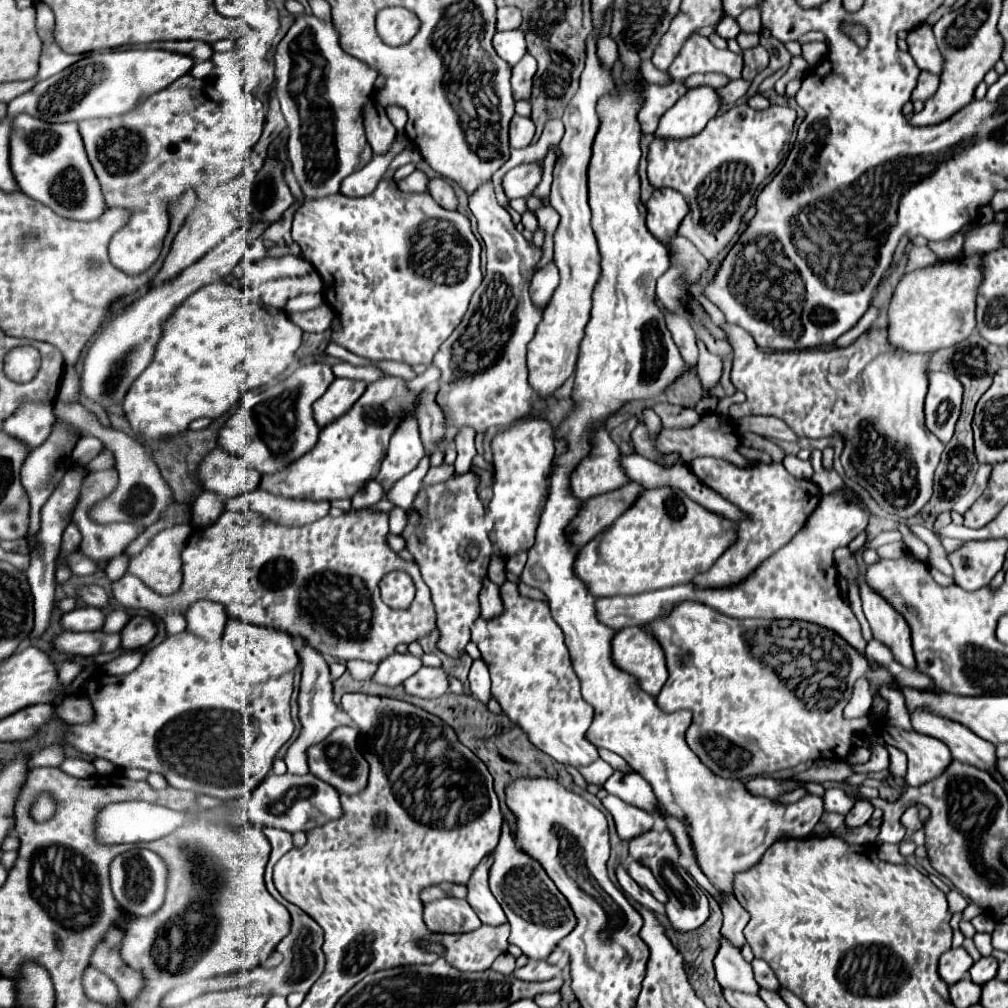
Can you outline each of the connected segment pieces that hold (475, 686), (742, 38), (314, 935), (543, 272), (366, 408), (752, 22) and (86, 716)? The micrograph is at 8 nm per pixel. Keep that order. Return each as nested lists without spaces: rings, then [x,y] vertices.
[[[475,660],[469,672],[469,684],[471,684],[471,692],[473,696],[477,696],[481,702],[489,700],[489,688],[491,688],[491,680],[489,680],[489,672],[483,660]]]
[[[740,32],[736,37],[739,45],[742,46],[742,49],[752,48],[759,44],[760,34],[759,33],[743,33]]]
[[[287,904],[287,908],[291,912],[291,932],[285,936],[283,944],[279,944],[279,948],[277,948],[283,954],[283,964],[279,964],[279,968],[253,968],[249,972],[237,974],[237,976],[229,978],[229,980],[235,980],[233,986],[243,986],[253,996],[263,994],[263,990],[271,990],[271,994],[281,994],[281,996],[283,994],[287,996],[291,992],[307,994],[311,990],[311,986],[315,984],[315,978],[319,978],[323,974],[323,968],[325,968],[325,956],[321,950],[323,930],[301,908],[295,908],[295,904]]]
[[[551,260],[531,280],[531,298],[533,298],[533,302],[537,306],[547,306],[547,302],[551,300],[557,286],[559,286],[559,270],[555,268],[555,262]]]
[[[385,376],[373,382],[347,414],[319,432],[319,440],[311,452],[303,454],[299,460],[295,460],[295,464],[287,464],[283,472],[261,476],[259,488],[275,496],[291,496],[301,500],[351,498],[379,474],[381,462],[387,454],[389,438],[413,400],[415,394],[409,392],[405,388],[405,380],[397,376]]]
[[[749,8],[745,10],[739,18],[737,18],[739,26],[743,32],[759,32],[761,30],[761,16],[757,8]]]
[[[67,696],[63,700],[63,704],[57,708],[57,714],[61,720],[65,720],[67,724],[87,724],[95,710],[91,708],[91,702],[87,700],[87,696]]]

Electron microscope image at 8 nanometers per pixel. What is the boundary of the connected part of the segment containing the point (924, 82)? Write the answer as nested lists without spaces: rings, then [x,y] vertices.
[[[921,70],[919,74],[919,80],[917,80],[917,86],[911,94],[911,100],[927,100],[931,98],[933,92],[937,92],[937,86],[939,86],[939,76],[937,74],[931,74],[927,70]]]

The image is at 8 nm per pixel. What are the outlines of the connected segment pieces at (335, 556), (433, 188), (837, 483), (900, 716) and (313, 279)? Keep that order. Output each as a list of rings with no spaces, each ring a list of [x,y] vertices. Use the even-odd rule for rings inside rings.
[[[239,510],[223,512],[215,524],[195,532],[199,534],[189,536],[181,554],[183,586],[179,594],[163,598],[127,572],[117,582],[113,582],[113,598],[123,608],[143,608],[157,618],[163,618],[167,612],[185,614],[197,600],[211,600],[225,608],[227,618],[239,618],[265,628],[279,628],[289,636],[301,636],[317,652],[329,654],[343,662],[365,660],[379,664],[379,660],[395,652],[397,644],[409,644],[421,636],[427,636],[435,628],[433,602],[417,564],[401,560],[385,542],[389,532],[387,514],[351,510],[341,518],[325,516],[313,524],[289,528],[269,522],[251,510]],[[393,570],[407,572],[417,588],[417,600],[413,600],[407,610],[391,610],[381,600],[379,582]]]
[[[433,178],[433,180],[429,180],[427,188],[429,188],[429,194],[433,196],[433,200],[439,206],[443,206],[447,210],[455,210],[457,208],[457,198],[455,198],[455,192],[453,192],[453,186],[447,184],[445,180]]]
[[[814,450],[809,461],[814,470],[811,481],[819,487],[822,495],[827,495],[844,484],[842,478],[835,470],[827,470],[823,467],[822,451]]]
[[[883,686],[879,690],[879,694],[889,702],[889,712],[887,712],[887,724],[897,726],[897,728],[911,728],[911,720],[909,720],[909,712],[905,708],[905,698],[899,690],[887,688]]]
[[[311,272],[307,276],[299,278],[277,278],[265,282],[259,292],[261,292],[261,302],[279,310],[285,310],[287,302],[295,296],[309,294],[309,292],[319,292],[323,288],[321,276],[317,272]]]

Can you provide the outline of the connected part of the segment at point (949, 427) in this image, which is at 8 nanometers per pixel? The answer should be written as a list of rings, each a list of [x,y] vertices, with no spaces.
[[[929,372],[929,390],[925,398],[925,426],[943,444],[953,436],[961,412],[961,382],[947,372]]]

